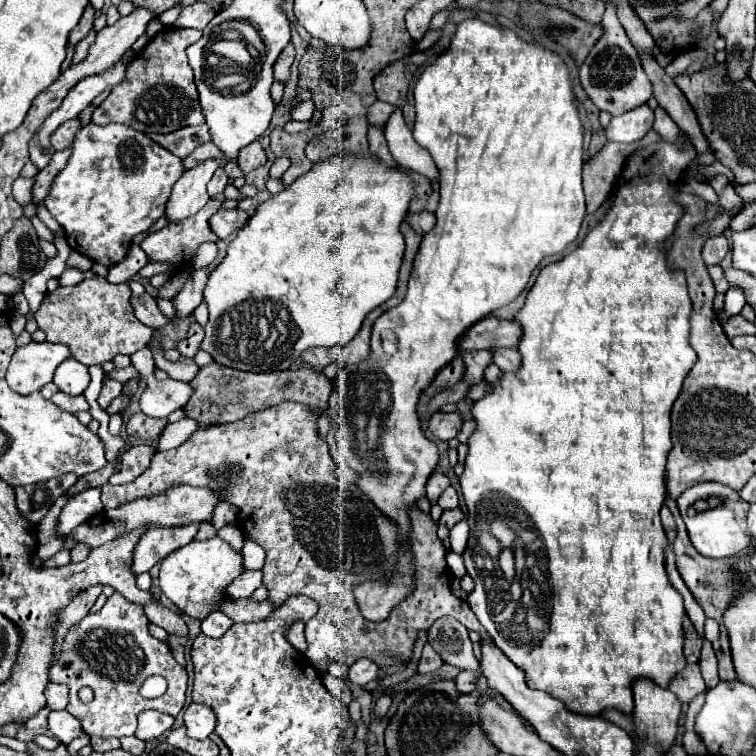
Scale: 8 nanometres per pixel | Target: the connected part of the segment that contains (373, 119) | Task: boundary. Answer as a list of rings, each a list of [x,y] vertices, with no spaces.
[[[374,102],[374,104],[370,106],[370,110],[368,110],[368,120],[370,120],[372,126],[384,128],[386,122],[388,122],[388,118],[390,118],[390,114],[392,114],[394,110],[396,110],[396,108],[390,106],[388,102]]]

